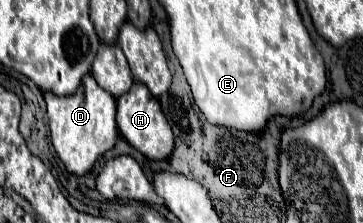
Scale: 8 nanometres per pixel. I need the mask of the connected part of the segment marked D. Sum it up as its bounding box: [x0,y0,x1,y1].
[45,74,117,176]

